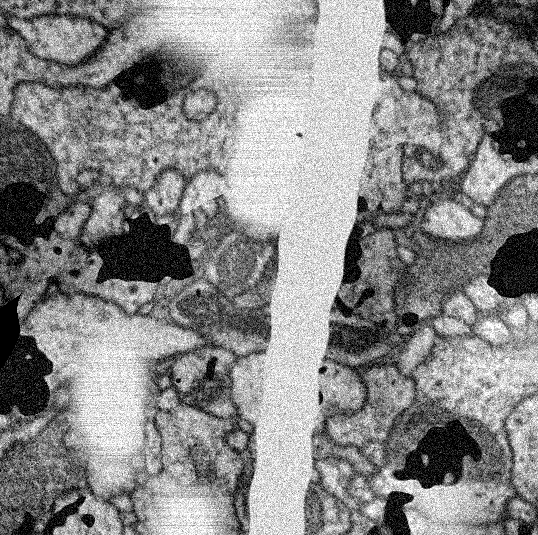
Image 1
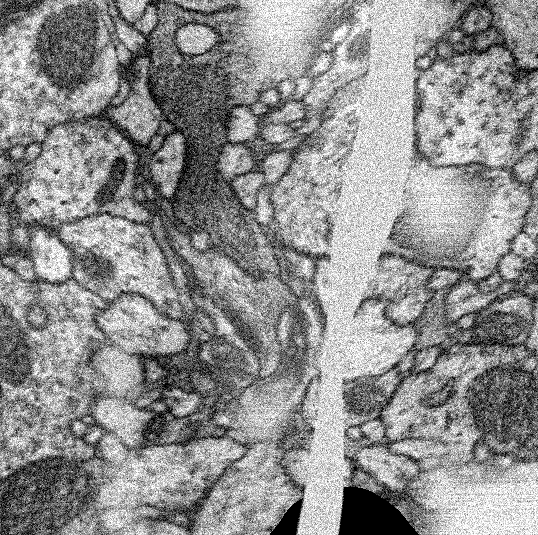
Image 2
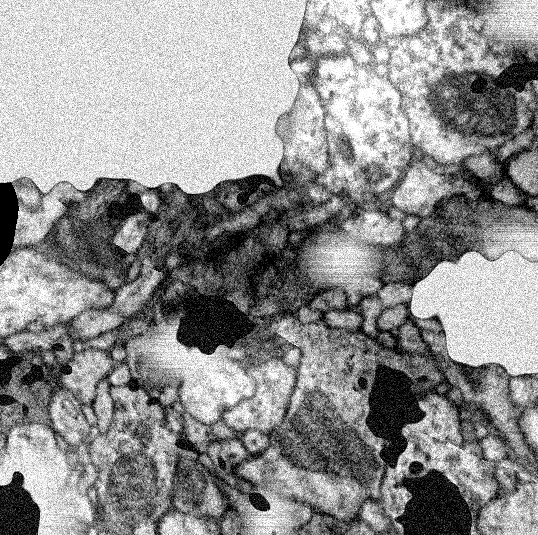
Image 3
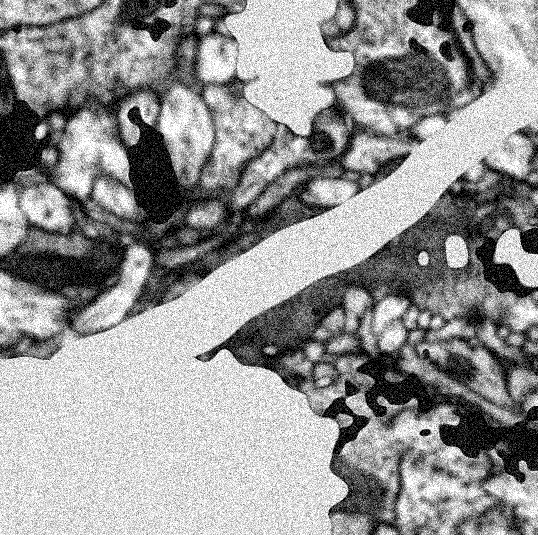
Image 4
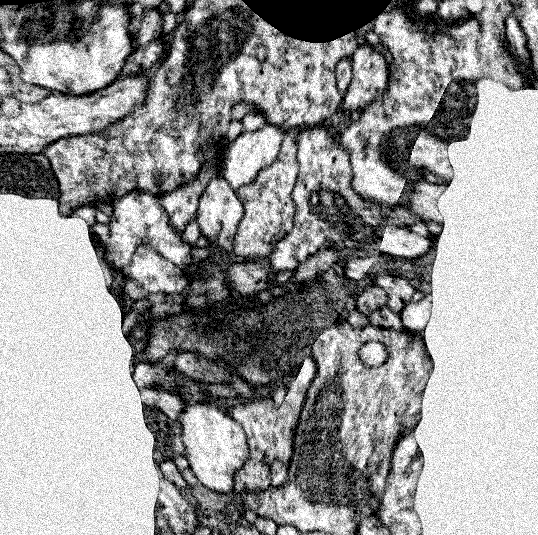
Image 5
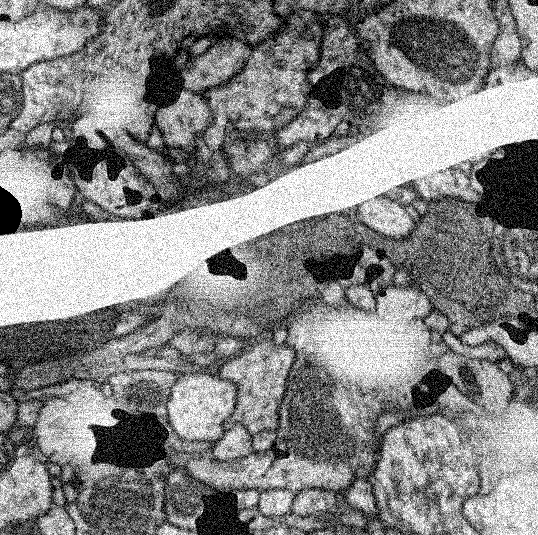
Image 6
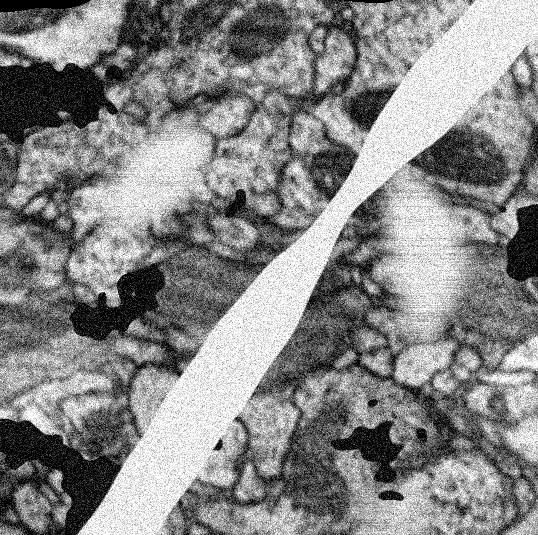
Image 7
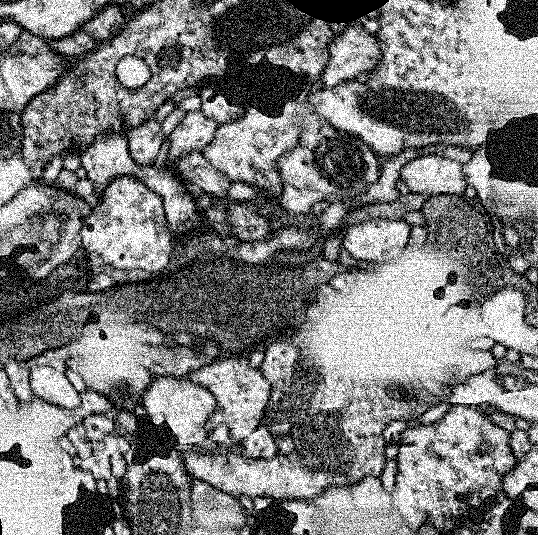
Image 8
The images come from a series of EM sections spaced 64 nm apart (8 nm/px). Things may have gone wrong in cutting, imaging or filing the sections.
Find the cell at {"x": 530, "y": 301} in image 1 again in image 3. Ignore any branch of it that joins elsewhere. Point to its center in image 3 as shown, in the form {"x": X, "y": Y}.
{"x": 410, "y": 335}

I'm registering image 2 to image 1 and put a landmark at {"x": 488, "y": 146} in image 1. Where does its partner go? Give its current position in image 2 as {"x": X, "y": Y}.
{"x": 116, "y": 114}

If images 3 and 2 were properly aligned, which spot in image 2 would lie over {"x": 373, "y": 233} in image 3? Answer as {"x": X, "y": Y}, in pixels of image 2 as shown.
{"x": 171, "y": 159}

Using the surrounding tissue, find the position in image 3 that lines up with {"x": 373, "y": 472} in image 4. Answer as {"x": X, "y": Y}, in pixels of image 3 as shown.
{"x": 366, "y": 439}

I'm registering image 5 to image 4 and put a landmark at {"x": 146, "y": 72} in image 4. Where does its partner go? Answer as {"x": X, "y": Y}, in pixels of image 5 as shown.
{"x": 189, "y": 178}

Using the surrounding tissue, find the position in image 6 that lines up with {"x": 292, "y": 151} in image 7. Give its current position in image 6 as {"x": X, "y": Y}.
{"x": 320, "y": 61}

